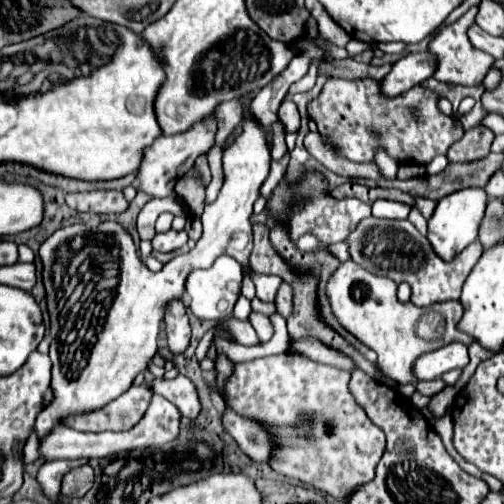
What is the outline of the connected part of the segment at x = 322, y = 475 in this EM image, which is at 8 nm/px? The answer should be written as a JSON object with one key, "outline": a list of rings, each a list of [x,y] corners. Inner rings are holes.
{"outline":[[[283,352],[277,356],[267,356],[267,358],[257,358],[251,362],[235,364],[235,374],[227,380],[227,386],[225,386],[227,400],[235,412],[261,420],[263,424],[267,424],[269,432],[273,436],[277,436],[279,450],[271,458],[269,466],[287,478],[295,478],[303,484],[309,484],[317,490],[331,494],[339,502],[347,502],[347,496],[351,496],[351,492],[355,492],[357,486],[363,486],[375,478],[375,468],[377,468],[377,464],[383,456],[383,448],[385,448],[383,430],[377,428],[367,418],[363,408],[359,408],[357,402],[353,400],[353,396],[347,388],[349,376],[351,376],[349,372],[339,370],[335,366],[317,364],[303,356],[297,356],[293,352]],[[301,412],[313,414],[313,418],[315,418],[313,438],[305,438],[303,430],[297,428],[295,420],[299,420]]]}

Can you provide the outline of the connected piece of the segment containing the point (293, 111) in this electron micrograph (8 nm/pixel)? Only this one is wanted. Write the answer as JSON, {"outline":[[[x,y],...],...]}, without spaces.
{"outline":[[[283,100],[279,108],[279,120],[285,124],[285,132],[295,132],[299,128],[299,112],[295,102]]]}

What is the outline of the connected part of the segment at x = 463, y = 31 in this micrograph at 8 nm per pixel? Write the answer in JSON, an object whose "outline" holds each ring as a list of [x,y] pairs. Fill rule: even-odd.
{"outline":[[[471,6],[455,24],[441,30],[441,34],[429,42],[429,52],[437,56],[437,68],[433,74],[435,80],[465,84],[465,86],[477,86],[483,82],[487,70],[493,64],[493,58],[487,56],[487,52],[479,52],[479,48],[475,48],[467,36],[467,28],[471,28],[471,24],[475,22],[475,16],[477,16],[477,6]]]}

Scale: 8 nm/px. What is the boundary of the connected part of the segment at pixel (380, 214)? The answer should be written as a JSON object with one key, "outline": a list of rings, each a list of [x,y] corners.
{"outline":[[[377,200],[371,204],[371,214],[375,218],[397,218],[397,220],[407,219],[411,211],[411,206],[399,204],[393,200]]]}

